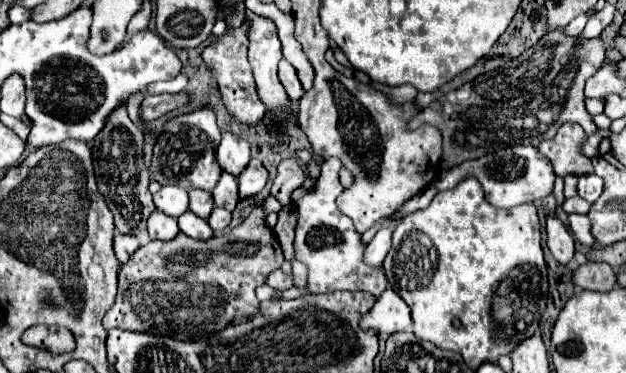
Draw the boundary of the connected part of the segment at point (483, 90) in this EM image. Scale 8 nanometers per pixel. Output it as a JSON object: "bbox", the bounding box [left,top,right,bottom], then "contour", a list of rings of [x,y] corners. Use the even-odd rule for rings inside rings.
{"bbox":[412,28,606,168],"contour":[[[556,28],[546,32],[538,44],[498,70],[484,72],[470,84],[436,98],[412,118],[412,126],[418,128],[432,124],[442,132],[444,168],[516,144],[538,146],[542,140],[556,136],[564,122],[578,122],[588,134],[592,134],[596,124],[584,108],[584,84],[600,70],[604,54],[606,46],[600,36],[580,40],[578,36],[566,36],[562,28]],[[534,80],[538,80],[538,88],[534,88]]]}

